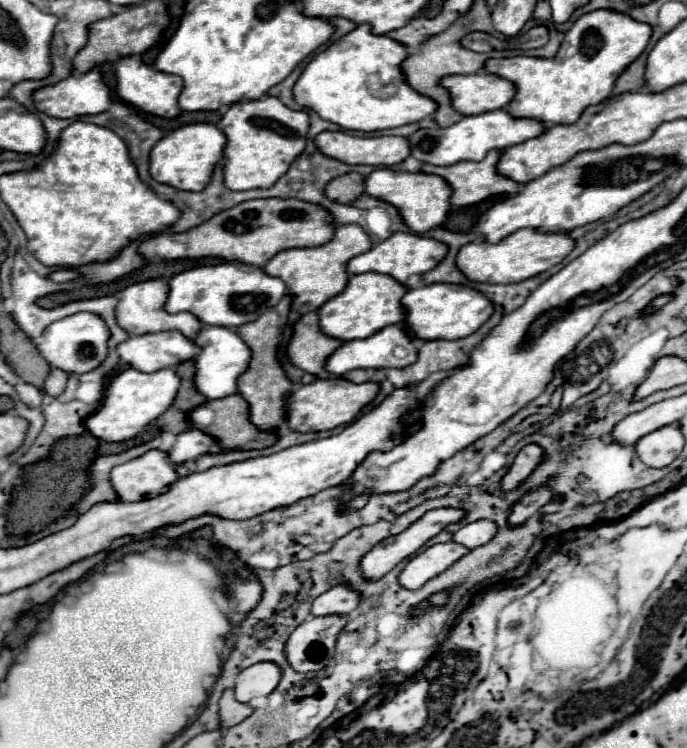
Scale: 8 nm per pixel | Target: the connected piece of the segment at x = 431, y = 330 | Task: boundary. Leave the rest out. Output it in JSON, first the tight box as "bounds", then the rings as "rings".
{"bounds":[401,284,493,340],"rings":[[[425,284],[411,288],[401,298],[405,310],[403,324],[421,340],[453,340],[475,332],[491,314],[493,304],[479,292],[459,284]]]}

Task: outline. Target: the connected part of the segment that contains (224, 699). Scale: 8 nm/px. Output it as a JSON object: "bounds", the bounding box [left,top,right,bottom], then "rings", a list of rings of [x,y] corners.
{"bounds":[219,690,253,732],"rings":[[[227,690],[219,700],[219,720],[221,720],[219,730],[223,732],[223,730],[227,730],[231,726],[237,726],[247,716],[251,716],[251,712],[253,712],[253,708],[249,704],[239,704],[233,698],[233,690]]]}

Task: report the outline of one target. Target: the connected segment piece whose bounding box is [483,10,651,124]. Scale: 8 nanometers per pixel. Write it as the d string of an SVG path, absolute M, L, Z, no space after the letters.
M595 10L583 14L565 34L559 52L553 58L489 58L485 72L515 84L515 98L507 112L513 118L533 118L543 124L577 122L581 110L603 102L619 74L645 50L651 38L651 26L613 10Z

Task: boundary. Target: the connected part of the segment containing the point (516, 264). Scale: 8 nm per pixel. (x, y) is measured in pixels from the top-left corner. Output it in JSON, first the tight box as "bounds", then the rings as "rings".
{"bounds":[455,230,575,284],"rings":[[[519,230],[509,234],[497,244],[491,242],[469,242],[463,248],[459,248],[455,256],[455,266],[459,272],[465,274],[471,282],[487,282],[487,284],[511,284],[521,282],[527,278],[533,278],[551,266],[559,264],[571,250],[575,242],[565,236],[565,232],[557,234],[541,234],[535,230]]]}

